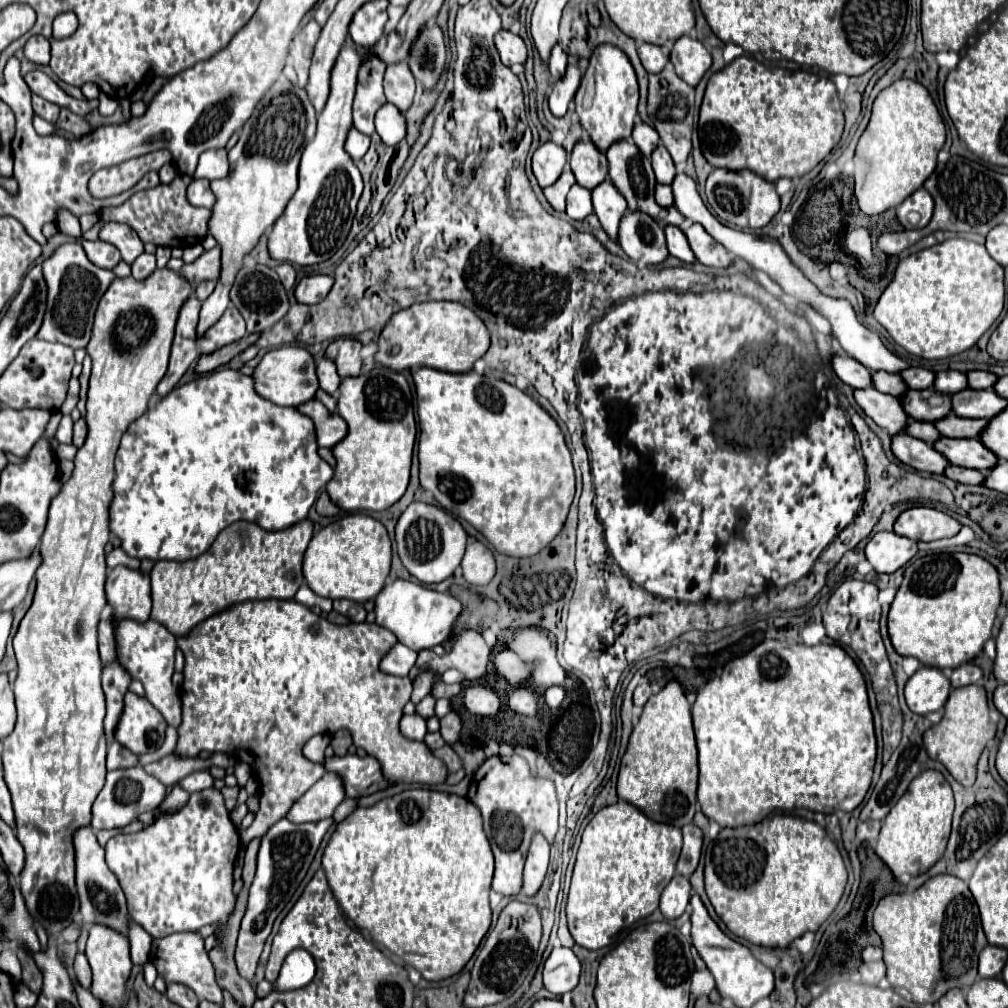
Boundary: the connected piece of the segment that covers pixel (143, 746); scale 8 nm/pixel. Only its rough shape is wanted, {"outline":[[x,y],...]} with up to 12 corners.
{"outline":[[126,693],[116,739],[136,755],[158,751],[166,719],[146,697]]}

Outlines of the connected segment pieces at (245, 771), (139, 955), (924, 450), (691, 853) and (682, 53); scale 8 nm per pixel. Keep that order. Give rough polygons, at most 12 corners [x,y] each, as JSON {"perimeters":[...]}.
{"perimeters":[[[236,763],[234,775],[238,785],[246,785],[252,771],[248,763]],[[130,919],[132,963],[148,961],[152,937]],[[906,433],[892,437],[898,461],[942,475],[948,461],[932,445]],[[682,827],[684,845],[676,873],[690,877],[700,861],[702,831]],[[682,35],[670,53],[678,77],[694,87],[712,65],[698,39]]]}

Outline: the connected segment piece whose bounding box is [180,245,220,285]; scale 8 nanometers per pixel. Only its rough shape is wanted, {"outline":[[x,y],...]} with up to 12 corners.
{"outline":[[220,249],[204,251],[194,263],[184,265],[180,275],[196,285],[218,279]]}

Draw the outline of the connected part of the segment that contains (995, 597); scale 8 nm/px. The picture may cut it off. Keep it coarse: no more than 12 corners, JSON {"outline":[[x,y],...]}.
{"outline":[[968,553],[914,559],[890,605],[898,655],[972,661],[998,571]]}

